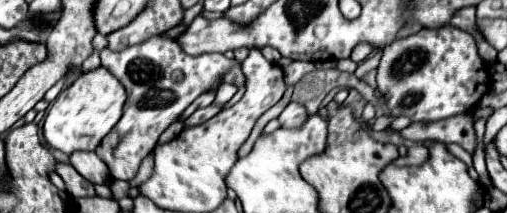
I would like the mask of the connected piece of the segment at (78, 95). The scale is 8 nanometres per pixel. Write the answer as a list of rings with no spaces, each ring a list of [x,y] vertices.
[[[105,67],[91,69],[87,73],[81,73],[49,105],[43,125],[43,135],[53,149],[59,149],[67,155],[71,155],[73,151],[95,151],[101,139],[121,119],[123,103],[125,103],[125,89],[117,81],[117,77]]]

